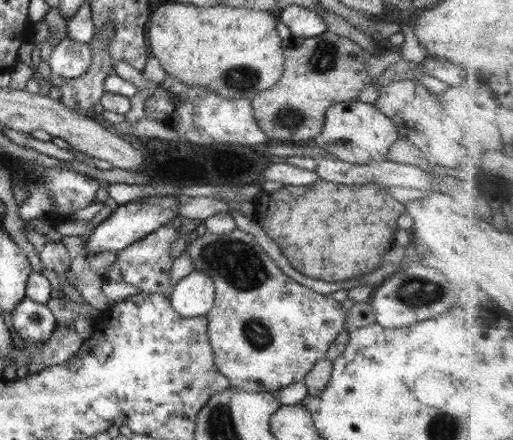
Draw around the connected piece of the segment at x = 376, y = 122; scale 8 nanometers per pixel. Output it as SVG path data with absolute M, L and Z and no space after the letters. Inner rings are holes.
M355 100L332 104L326 110L321 134L310 140L308 145L323 148L325 152L329 152L331 156L343 162L355 160L371 163L384 160L390 147L399 137L397 125L386 114L383 114L374 104Z

